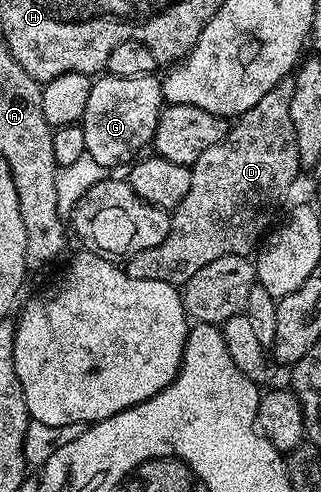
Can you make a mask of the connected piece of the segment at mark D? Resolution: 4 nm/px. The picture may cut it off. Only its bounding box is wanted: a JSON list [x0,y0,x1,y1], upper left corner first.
[124,77,303,288]

